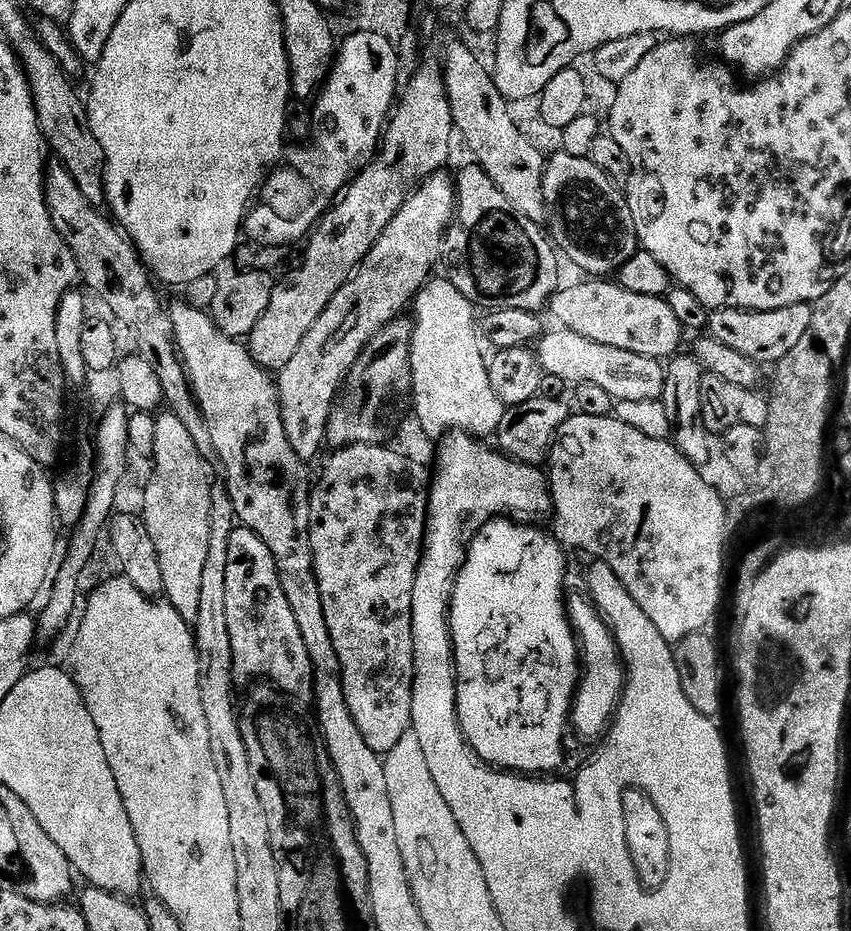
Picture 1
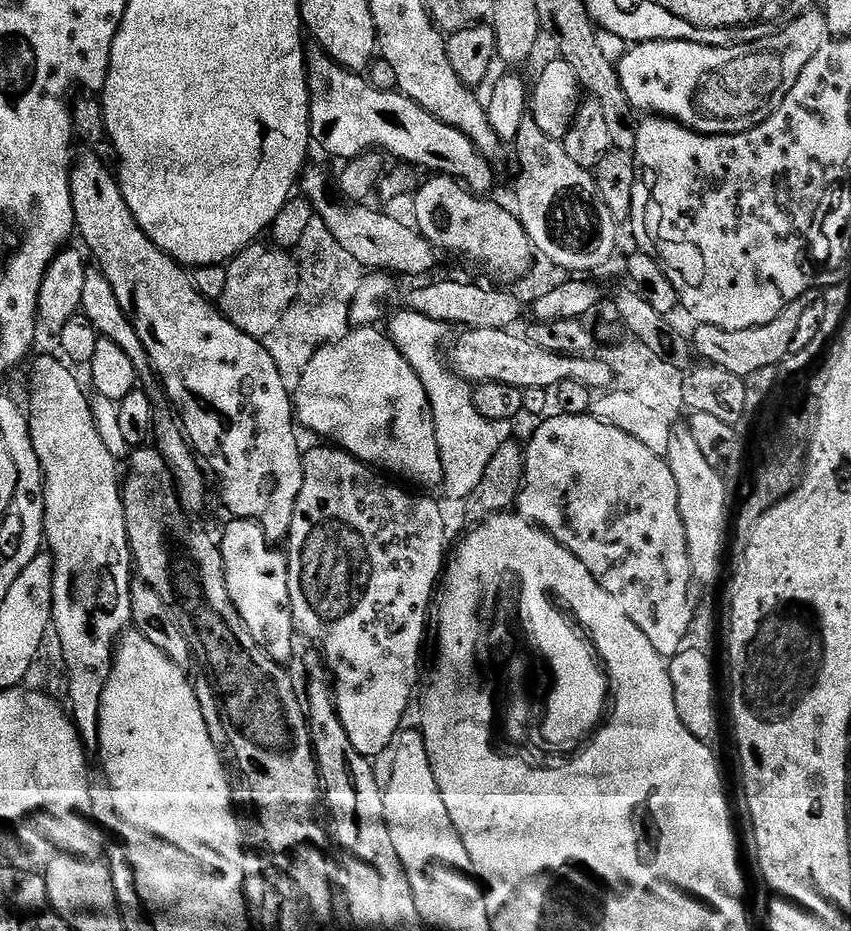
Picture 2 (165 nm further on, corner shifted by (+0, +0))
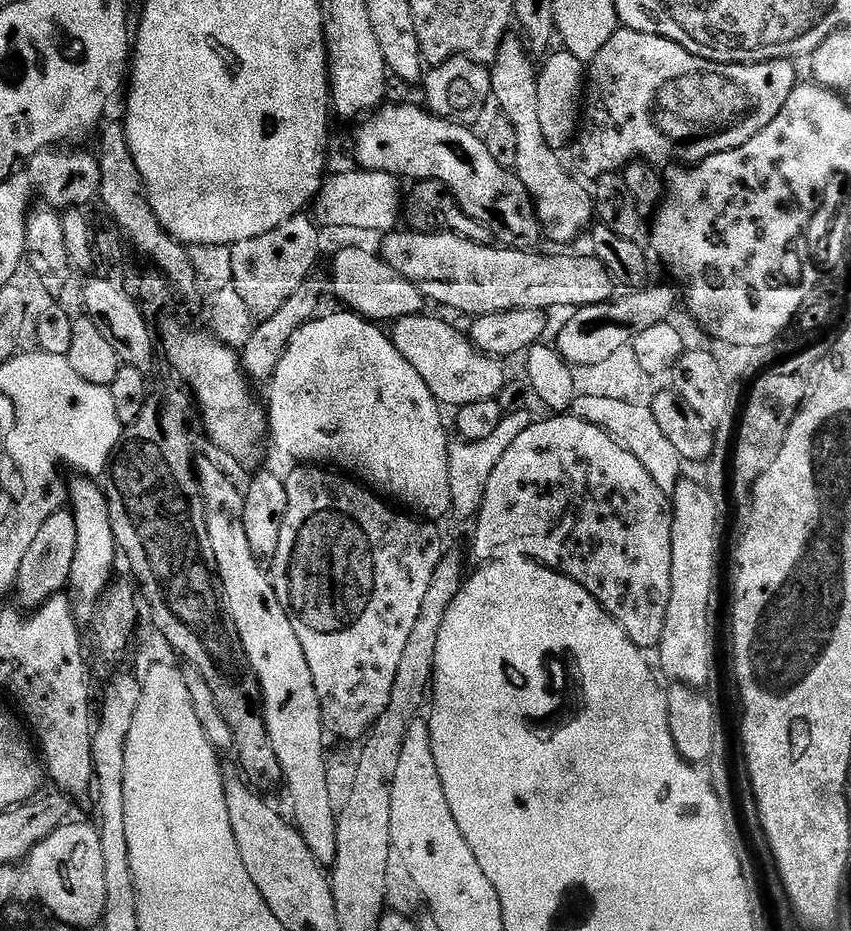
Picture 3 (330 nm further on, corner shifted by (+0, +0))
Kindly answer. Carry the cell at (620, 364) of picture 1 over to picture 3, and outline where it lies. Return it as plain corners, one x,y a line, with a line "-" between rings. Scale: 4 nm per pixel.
424,315
404,316
395,321
394,343
402,358
418,372
418,378
422,378
437,404
449,404
449,409
455,410
470,402
496,400
506,383
504,368
500,365
503,363
477,352
465,333
463,336
458,329

